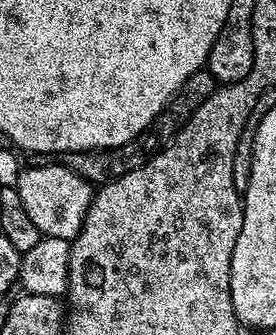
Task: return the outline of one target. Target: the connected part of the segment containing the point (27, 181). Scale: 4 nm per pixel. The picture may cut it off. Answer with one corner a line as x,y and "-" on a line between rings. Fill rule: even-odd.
41,161
38,167
22,166
17,182
19,201
27,209
27,217
43,237
59,237
72,241
83,229
83,221
95,194
94,184
60,161

